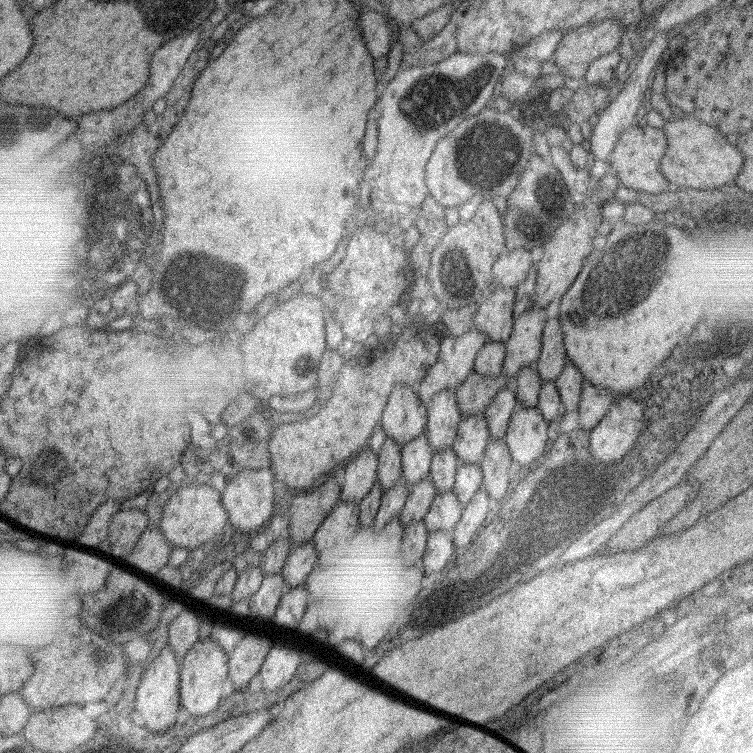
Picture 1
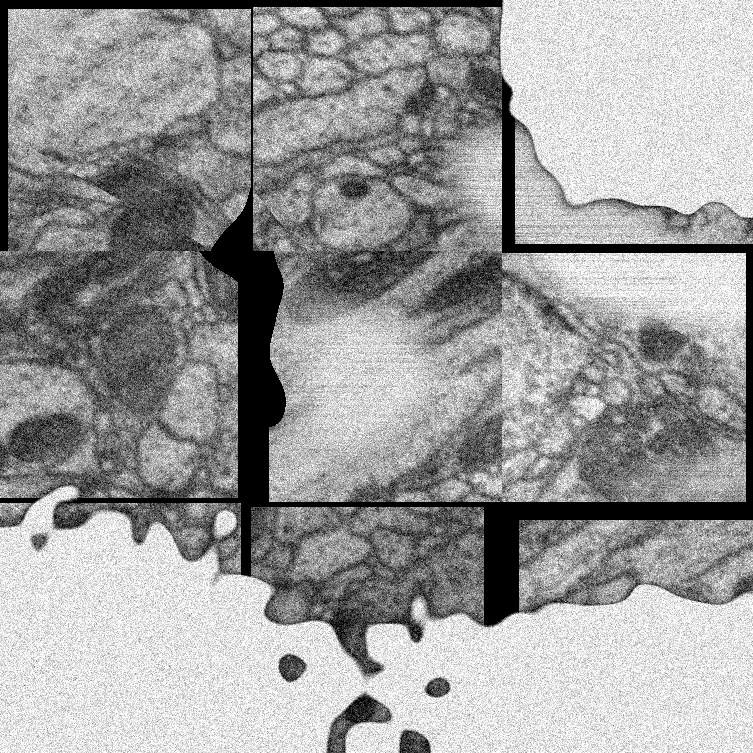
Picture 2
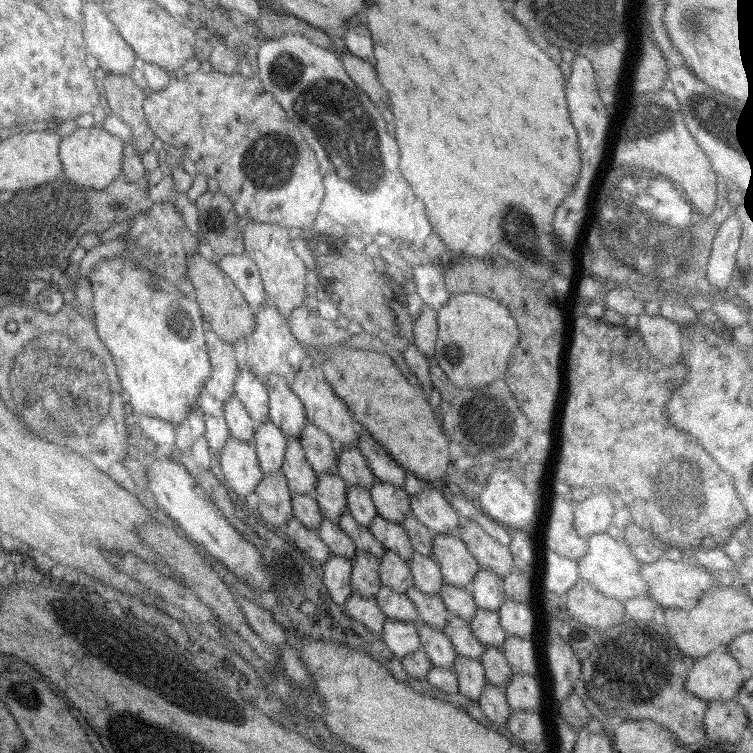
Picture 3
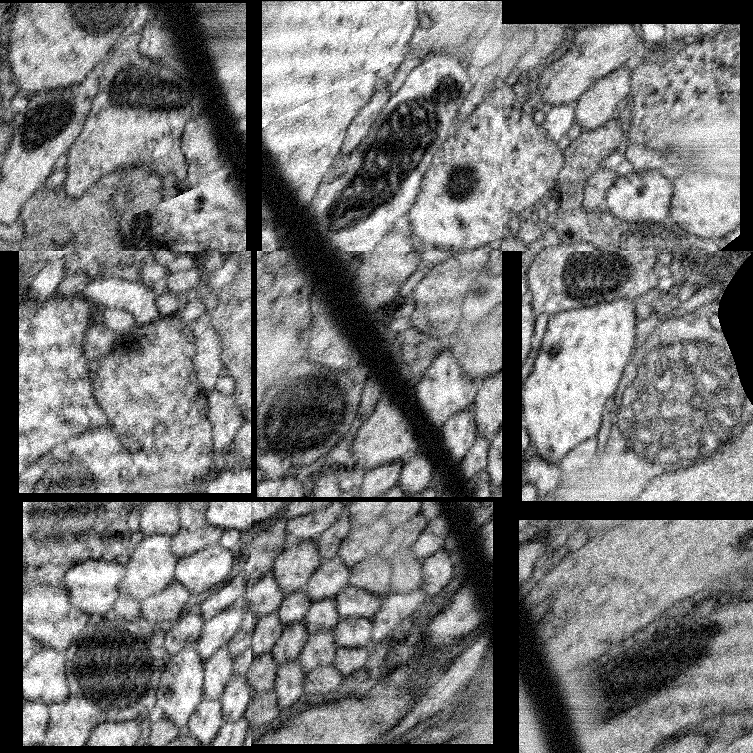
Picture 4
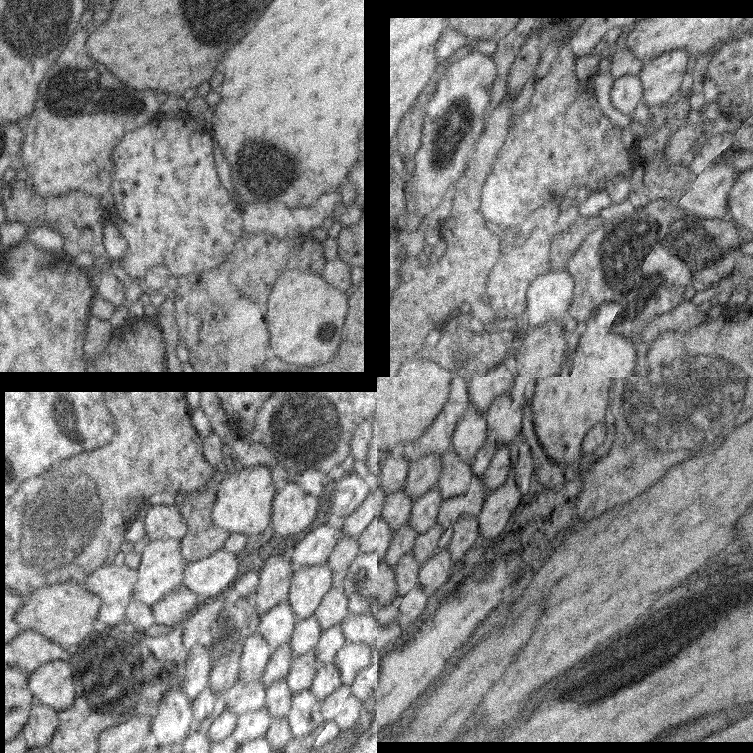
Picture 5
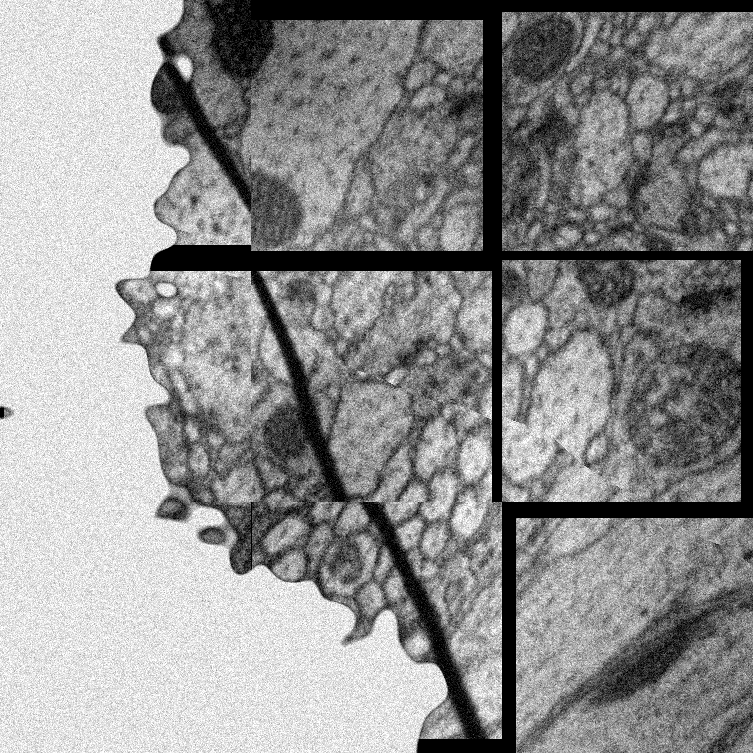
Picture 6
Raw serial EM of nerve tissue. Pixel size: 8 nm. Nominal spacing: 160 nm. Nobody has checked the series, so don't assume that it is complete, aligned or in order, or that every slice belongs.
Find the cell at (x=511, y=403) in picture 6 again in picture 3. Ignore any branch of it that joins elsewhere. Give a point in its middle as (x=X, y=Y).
(x=227, y=312)

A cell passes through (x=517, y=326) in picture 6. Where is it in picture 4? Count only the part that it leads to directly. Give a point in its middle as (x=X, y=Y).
(x=485, y=291)

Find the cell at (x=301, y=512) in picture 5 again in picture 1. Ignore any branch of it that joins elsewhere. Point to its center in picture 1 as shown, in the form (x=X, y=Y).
(x=247, y=499)

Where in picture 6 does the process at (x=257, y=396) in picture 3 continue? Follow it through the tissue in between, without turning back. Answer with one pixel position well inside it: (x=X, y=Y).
(x=443, y=487)

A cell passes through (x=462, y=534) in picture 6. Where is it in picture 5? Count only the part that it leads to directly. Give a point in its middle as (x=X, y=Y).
(x=494, y=516)

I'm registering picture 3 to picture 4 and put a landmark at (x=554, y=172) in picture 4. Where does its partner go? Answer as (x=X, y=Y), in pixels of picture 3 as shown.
(x=159, y=133)

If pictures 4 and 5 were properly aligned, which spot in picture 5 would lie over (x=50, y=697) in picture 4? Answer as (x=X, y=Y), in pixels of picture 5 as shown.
(x=51, y=699)

